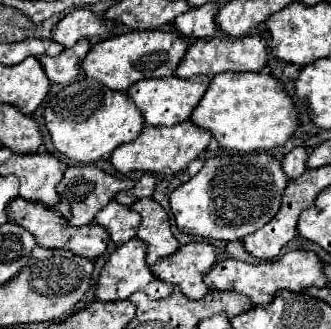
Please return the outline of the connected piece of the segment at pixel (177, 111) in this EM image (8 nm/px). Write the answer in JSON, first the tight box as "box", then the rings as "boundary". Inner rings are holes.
{"box":[126,76,210,126],"boundary":[[[168,76],[168,78],[140,80],[140,82],[132,84],[126,90],[126,94],[142,110],[144,122],[148,126],[174,126],[174,124],[180,124],[190,118],[192,110],[202,100],[208,84],[210,84],[210,78],[206,78],[206,76],[194,76],[190,80],[180,80],[176,76]]]}

